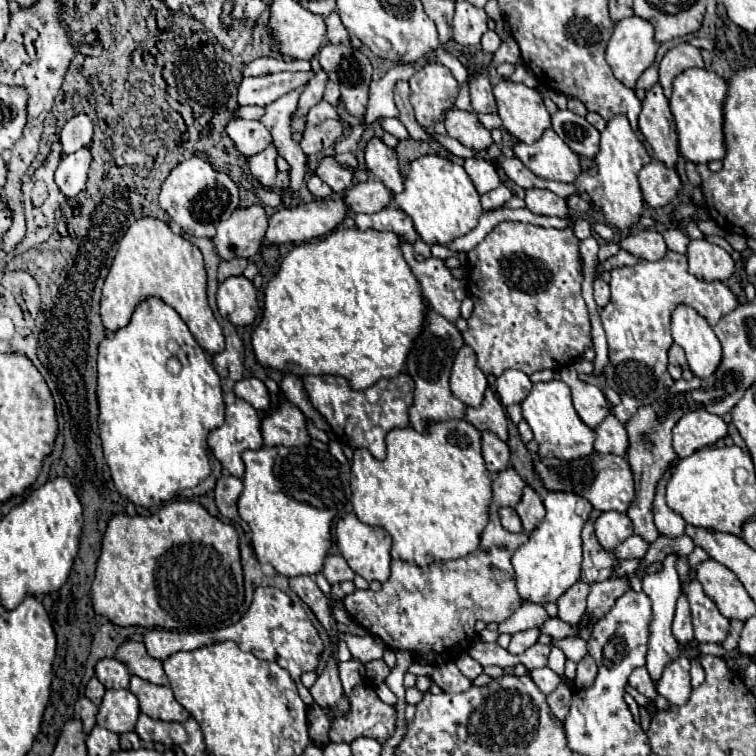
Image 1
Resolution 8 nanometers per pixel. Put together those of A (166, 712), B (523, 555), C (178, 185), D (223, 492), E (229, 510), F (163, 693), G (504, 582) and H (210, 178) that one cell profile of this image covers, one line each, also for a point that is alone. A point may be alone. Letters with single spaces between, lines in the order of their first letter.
A F
B
C H
D E
G

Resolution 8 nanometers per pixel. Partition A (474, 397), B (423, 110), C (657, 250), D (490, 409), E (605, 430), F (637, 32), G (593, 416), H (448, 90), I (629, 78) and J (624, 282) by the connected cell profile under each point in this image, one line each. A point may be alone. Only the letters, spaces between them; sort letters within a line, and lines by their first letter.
A
B H
C
D
E
F I
G
J

